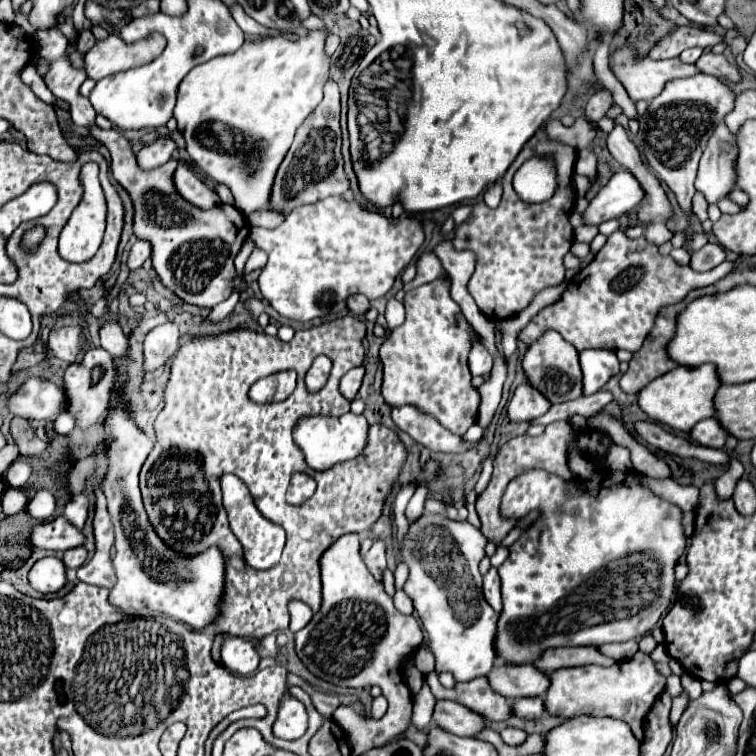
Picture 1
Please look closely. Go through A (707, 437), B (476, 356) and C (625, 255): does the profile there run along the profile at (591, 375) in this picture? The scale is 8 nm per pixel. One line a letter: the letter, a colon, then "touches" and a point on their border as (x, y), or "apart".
A: apart
B: apart
C: touches (597, 348)

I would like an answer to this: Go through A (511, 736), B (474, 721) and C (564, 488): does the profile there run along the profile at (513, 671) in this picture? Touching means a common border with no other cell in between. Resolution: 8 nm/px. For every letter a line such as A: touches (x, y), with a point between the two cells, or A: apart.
A: apart
B: apart
C: touches (514, 663)

